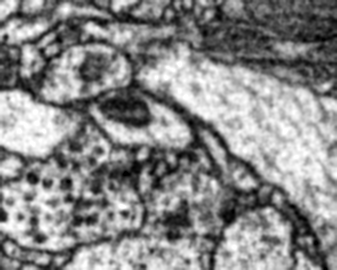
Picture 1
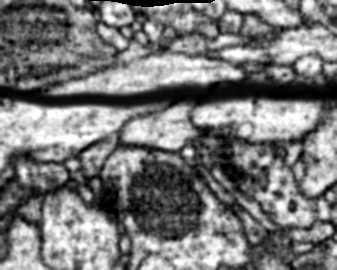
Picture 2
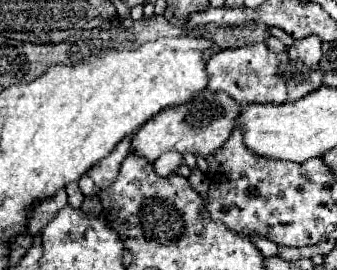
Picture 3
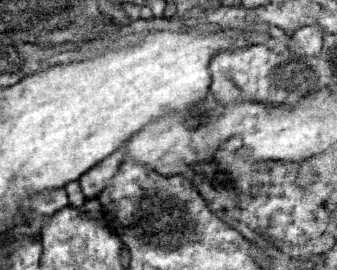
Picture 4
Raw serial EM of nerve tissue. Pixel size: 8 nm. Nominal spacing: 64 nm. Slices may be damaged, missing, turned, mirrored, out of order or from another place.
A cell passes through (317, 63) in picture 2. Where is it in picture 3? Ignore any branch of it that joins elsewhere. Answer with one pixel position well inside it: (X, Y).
(309, 50)

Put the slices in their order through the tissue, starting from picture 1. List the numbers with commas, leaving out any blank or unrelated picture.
1, 3, 4, 2

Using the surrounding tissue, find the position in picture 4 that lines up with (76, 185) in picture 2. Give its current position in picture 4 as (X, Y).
(75, 207)

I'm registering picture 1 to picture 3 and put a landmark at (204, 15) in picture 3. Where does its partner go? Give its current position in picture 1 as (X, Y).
(132, 15)

